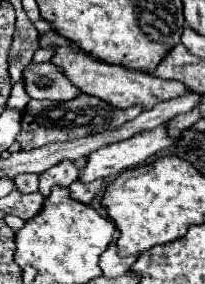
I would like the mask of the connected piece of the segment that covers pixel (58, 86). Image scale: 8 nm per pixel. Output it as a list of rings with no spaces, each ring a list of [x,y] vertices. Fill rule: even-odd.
[[[30,63],[22,71],[24,89],[32,99],[48,99],[48,101],[70,101],[80,95],[58,67],[52,63]]]

